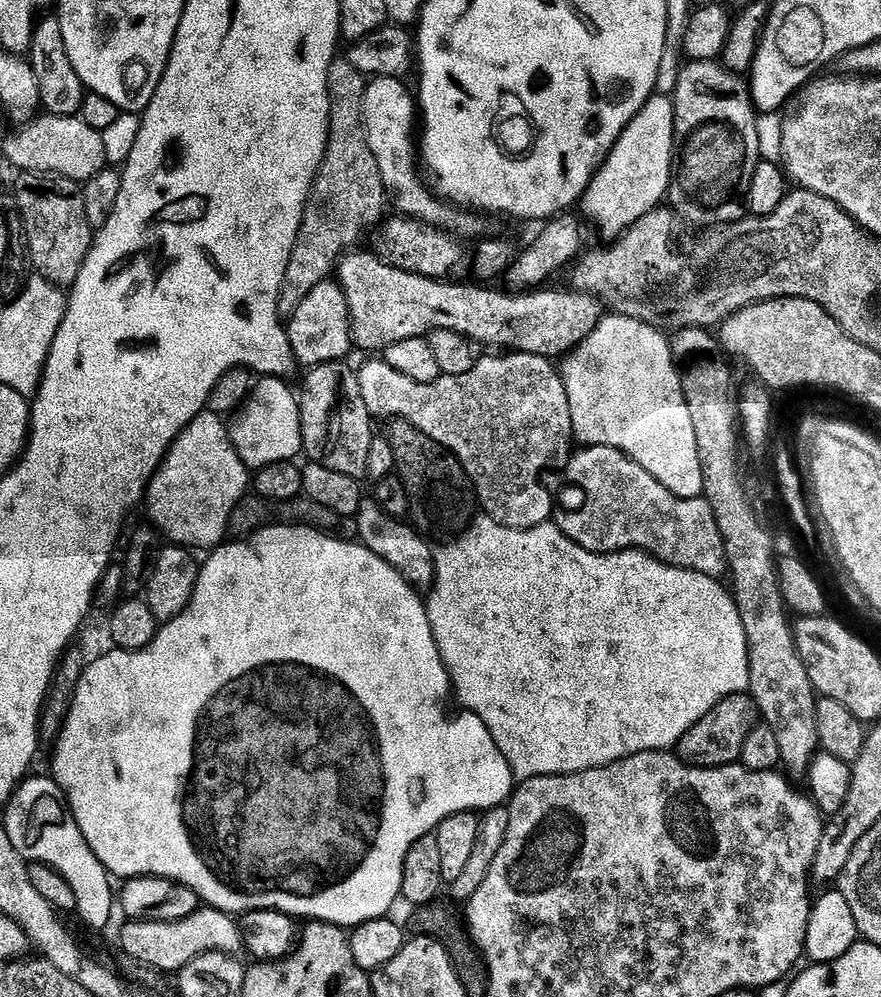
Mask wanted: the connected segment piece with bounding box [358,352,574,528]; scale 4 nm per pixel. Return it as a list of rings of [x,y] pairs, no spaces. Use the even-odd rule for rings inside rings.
[[[525,352],[515,354],[488,354],[485,358],[477,359],[474,370],[465,376],[445,376],[435,380],[432,384],[414,382],[406,378],[406,374],[398,374],[383,358],[372,358],[369,364],[359,365],[358,375],[362,386],[362,396],[366,398],[366,406],[372,411],[373,417],[388,416],[387,418],[399,418],[409,420],[422,434],[426,434],[434,442],[438,442],[443,448],[447,448],[453,456],[457,456],[460,464],[468,472],[468,477],[476,485],[476,494],[483,511],[487,515],[495,518],[502,526],[507,528],[530,528],[533,524],[546,524],[553,519],[554,507],[552,508],[552,496],[548,493],[548,488],[544,485],[544,475],[552,472],[555,468],[563,469],[567,465],[569,456],[574,451],[574,437],[572,434],[572,419],[570,418],[570,402],[568,401],[568,391],[564,385],[564,379],[560,377],[557,365],[547,356],[531,356]]]

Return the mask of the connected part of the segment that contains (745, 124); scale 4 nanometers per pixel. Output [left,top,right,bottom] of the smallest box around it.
[667,60,762,225]

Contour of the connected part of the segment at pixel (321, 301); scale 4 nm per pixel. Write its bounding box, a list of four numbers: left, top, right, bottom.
[286,282,353,365]

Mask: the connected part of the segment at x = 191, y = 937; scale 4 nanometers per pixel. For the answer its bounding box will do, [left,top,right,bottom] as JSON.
[120,907,242,973]

